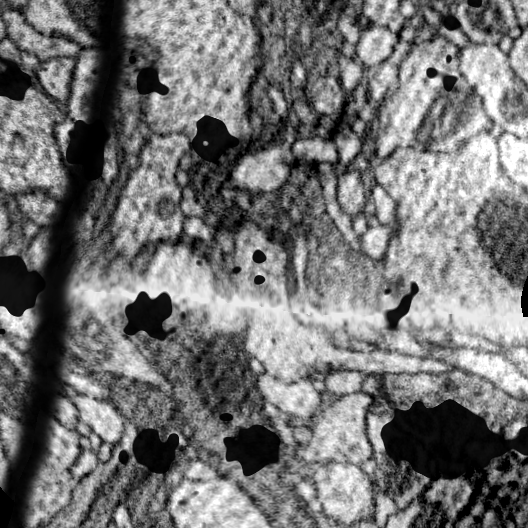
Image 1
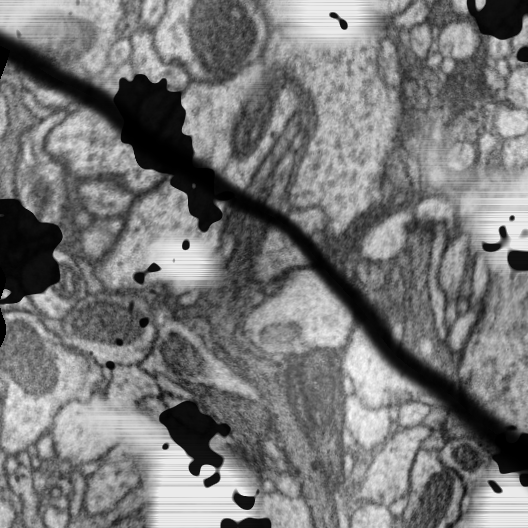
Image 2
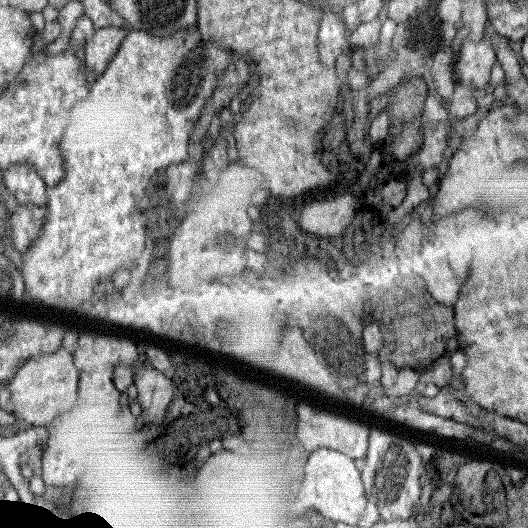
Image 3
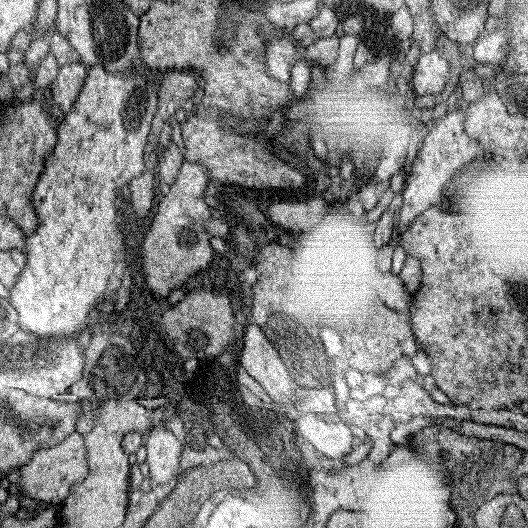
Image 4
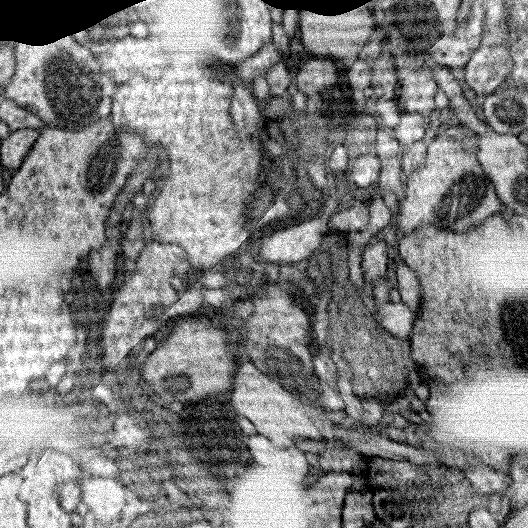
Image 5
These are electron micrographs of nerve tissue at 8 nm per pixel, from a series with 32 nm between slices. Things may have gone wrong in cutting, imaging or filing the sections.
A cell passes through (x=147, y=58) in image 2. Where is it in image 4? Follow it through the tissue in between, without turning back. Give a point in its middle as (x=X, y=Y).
(x=60, y=48)

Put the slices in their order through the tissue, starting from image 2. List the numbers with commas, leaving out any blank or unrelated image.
2, 1, 5, 3, 4

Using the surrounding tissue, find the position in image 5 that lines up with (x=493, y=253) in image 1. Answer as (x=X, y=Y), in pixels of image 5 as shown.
(x=514, y=349)

